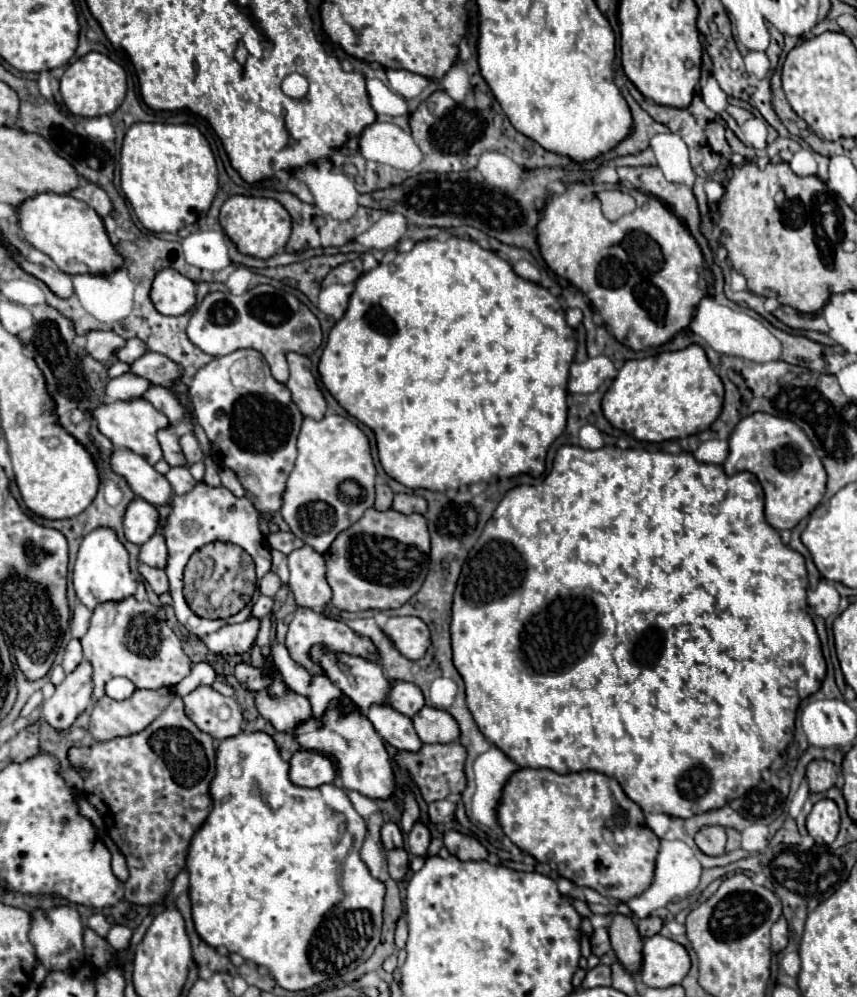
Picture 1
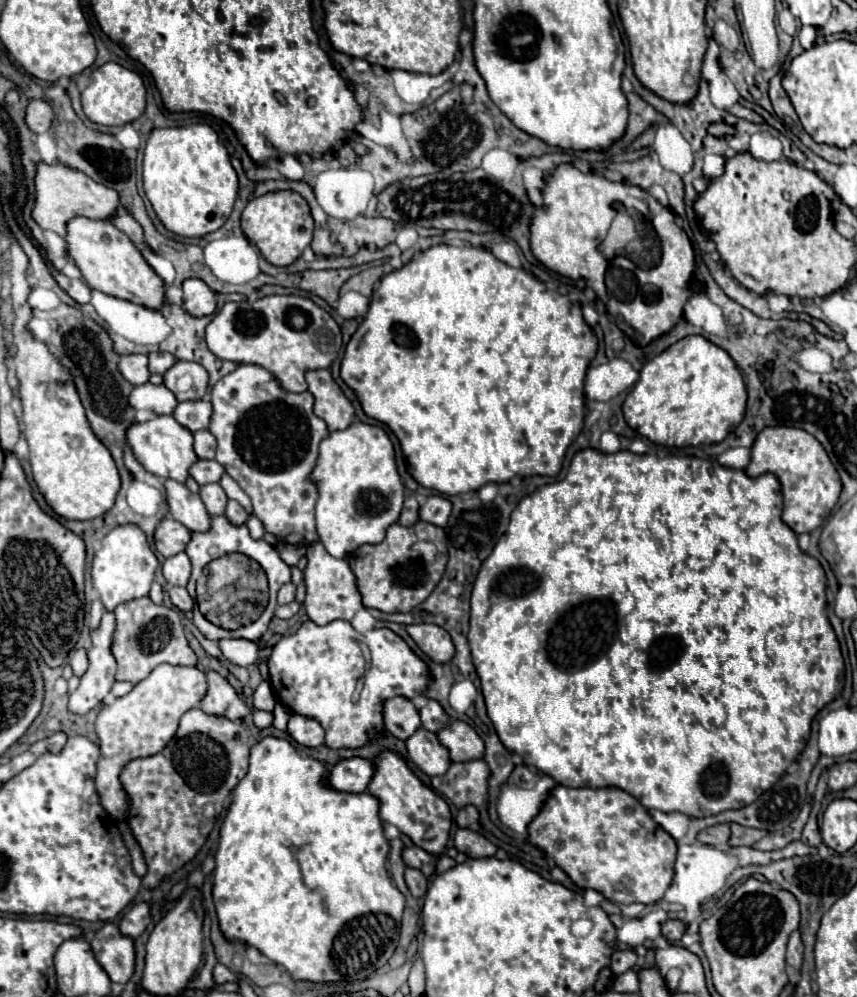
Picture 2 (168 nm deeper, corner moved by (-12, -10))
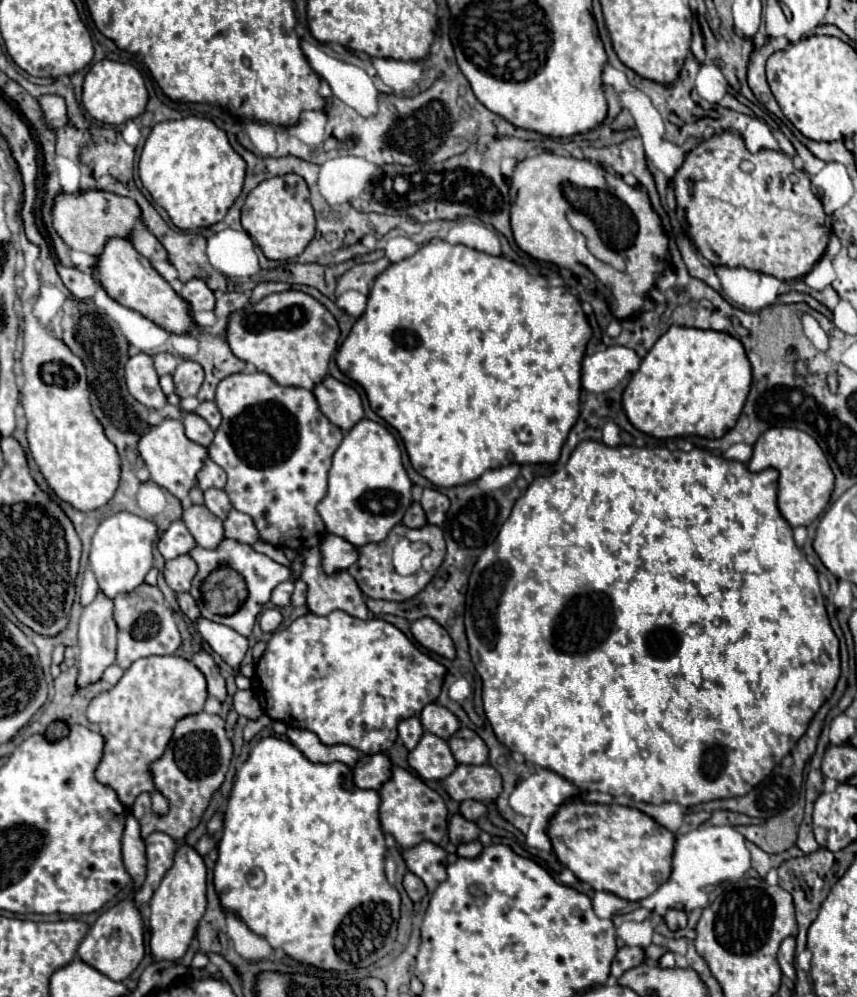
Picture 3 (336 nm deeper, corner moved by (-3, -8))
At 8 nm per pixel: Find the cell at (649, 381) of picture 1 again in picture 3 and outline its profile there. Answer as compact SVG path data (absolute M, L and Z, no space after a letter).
M672 326L644 356L622 394L622 408L640 432L654 438L724 436L742 412L750 390L750 362L740 340L714 332Z

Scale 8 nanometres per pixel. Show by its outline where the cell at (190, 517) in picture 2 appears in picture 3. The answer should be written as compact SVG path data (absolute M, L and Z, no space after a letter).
M192 502L190 506L182 506L182 522L190 530L198 546L212 548L216 546L216 542L220 542L220 538L224 538L222 520L216 518L206 506Z

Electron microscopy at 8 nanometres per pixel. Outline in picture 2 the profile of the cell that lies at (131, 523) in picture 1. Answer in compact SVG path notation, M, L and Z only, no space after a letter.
M171 516L163 518L161 524L157 526L155 532L155 548L163 554L163 556L175 556L179 552L185 550L185 546L191 540L191 530L185 528L181 522L173 520Z

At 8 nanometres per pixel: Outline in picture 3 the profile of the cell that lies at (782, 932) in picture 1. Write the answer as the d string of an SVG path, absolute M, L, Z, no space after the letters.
M790 936L786 938L782 944L780 944L780 950L778 950L778 964L782 968L782 972L794 980L796 978L796 972L794 972L794 946L796 946L796 940Z

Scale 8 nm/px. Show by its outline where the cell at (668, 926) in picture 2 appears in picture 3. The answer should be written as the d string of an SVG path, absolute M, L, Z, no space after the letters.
M668 910L664 916L664 922L670 930L680 930L686 928L686 912L682 910Z

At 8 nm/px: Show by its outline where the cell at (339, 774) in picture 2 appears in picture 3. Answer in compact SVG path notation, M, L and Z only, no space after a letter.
M364 754L352 768L352 780L358 788L380 788L390 778L390 760L384 754Z

